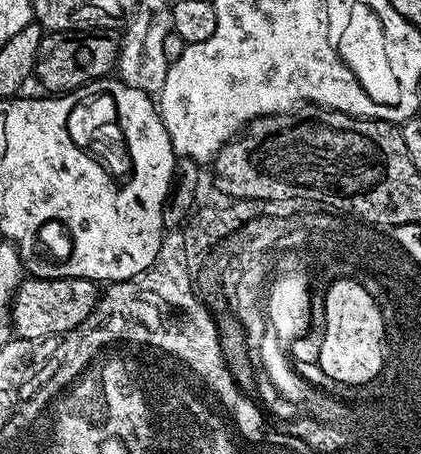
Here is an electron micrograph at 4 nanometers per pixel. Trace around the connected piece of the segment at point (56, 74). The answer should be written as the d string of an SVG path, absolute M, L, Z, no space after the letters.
M51 31L42 34L37 50L35 76L46 92L65 95L69 91L80 91L88 83L104 77L117 66L121 52L120 42L112 39L109 33L90 33L87 31Z

